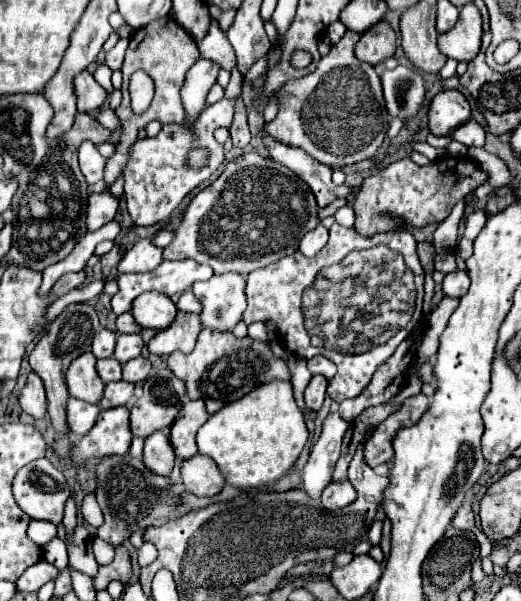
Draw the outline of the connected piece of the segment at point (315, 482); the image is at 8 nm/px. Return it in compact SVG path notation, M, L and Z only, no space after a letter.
M330 413L324 421L322 435L314 443L308 463L304 465L302 479L304 479L304 491L312 499L320 499L320 493L326 485L332 483L332 471L336 467L336 461L340 457L340 445L342 437L348 431L350 423L344 421L338 413Z

